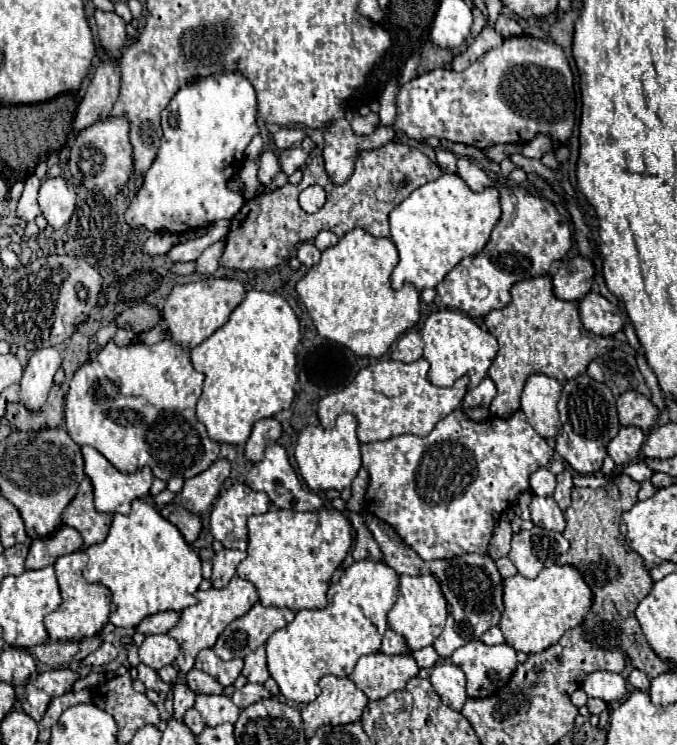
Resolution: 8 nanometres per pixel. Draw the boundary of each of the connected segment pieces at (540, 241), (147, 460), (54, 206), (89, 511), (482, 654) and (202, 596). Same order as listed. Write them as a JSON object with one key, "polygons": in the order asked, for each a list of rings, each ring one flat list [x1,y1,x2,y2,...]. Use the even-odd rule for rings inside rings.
{"polygons":[[[500,185,500,205,502,217,494,227,484,251,476,257,462,259,444,277,444,281,436,285,434,303,438,307,460,309,470,317,482,317,488,311,510,303,512,283,546,275,552,261,558,261,568,253,572,245,570,223,556,211,552,203,530,195,526,189,510,191,506,185]],[[170,339,158,341,154,345,116,345,114,341,108,341,104,349,100,349,92,361,84,363,72,377,64,405,66,431,78,445,98,449,122,473,136,473,148,465,162,481,168,481,176,475,190,479,206,471,218,459,220,451,218,443,208,437,206,427,196,419,196,403,202,393,202,383,204,373,194,369,190,361,190,349,184,349]],[[64,177,46,179,42,181,42,187,40,187,38,205,48,225,58,229,70,221,76,209,76,193]],[[84,477,76,497,70,501,70,505,62,513,62,523,80,531,86,547,94,543,102,543,112,523,112,513,102,513,94,507,92,491,94,491,92,481]],[[470,641,456,649,450,661,466,675,468,697,488,697,508,683,516,669,516,651,510,645,484,645]],[[236,575,236,577,234,577,226,587,222,587,222,589,214,589,214,587,212,587,212,589,208,589,208,591,196,591,196,599,198,599,198,603,196,603,194,607,184,609,184,611,180,613,180,621,176,623,176,627,172,627,172,629,168,631,168,635,174,637,174,639,180,643,180,651,182,651,182,655,184,655,184,659,186,659,186,663,180,665,180,671,178,671,180,677,178,677,176,685,174,685,174,717,180,719,180,721,182,721,186,709,194,707,194,697,196,697,196,693,186,685,186,673,194,667,196,655,198,655,202,649,206,649,206,647,214,647,218,635,220,635,234,619,238,619,238,617,242,617,244,613,250,611,250,607,258,601,258,591,256,591,256,587,254,587,250,581,246,581,246,579,242,579,242,577]]]}

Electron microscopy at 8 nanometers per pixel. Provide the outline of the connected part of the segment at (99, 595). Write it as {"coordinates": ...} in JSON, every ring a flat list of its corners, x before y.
{"coordinates":[[86,549,62,555,56,563,56,577,58,577,58,585,60,585,60,593,62,593,62,605,52,611,50,615,46,615,44,625,46,631,50,635,50,639,84,639,84,637,92,637,96,635,106,623,108,623,108,613,110,613,110,601,112,601,112,593,108,587,100,585,100,583,88,583,82,577,82,569,88,561,88,553]]}

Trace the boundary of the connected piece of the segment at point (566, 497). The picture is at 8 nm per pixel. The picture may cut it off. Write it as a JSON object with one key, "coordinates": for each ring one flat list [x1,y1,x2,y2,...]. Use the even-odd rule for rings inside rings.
{"coordinates":[[566,469,560,475,556,475,556,481,558,481,558,485,556,485,556,491,554,491,554,499,560,505,560,509,566,509,570,505,570,493,572,493,572,487,574,487,572,485,572,473]]}

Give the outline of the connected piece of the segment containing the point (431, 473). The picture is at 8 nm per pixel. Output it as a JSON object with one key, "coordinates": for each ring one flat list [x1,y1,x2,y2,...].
{"coordinates":[[462,409,444,417,428,437,398,435,386,441,362,445,362,467,370,475,366,491,366,511,386,521,398,537,424,561,448,559,462,553,486,553,494,525,514,499,530,489,530,475,552,461,554,449,528,423,522,411,492,423,468,421]]}

